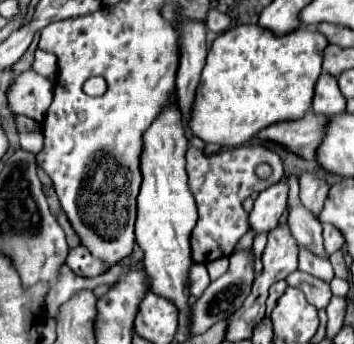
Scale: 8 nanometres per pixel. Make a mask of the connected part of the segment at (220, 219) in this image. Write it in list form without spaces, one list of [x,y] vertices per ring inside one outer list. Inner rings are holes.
[[[263,143],[223,149],[213,155],[205,155],[199,149],[189,147],[185,158],[188,184],[199,209],[199,221],[191,233],[191,257],[195,263],[209,263],[219,257],[229,257],[239,237],[243,237],[249,229],[247,211],[241,207],[243,199],[253,191],[259,193],[279,183],[283,179],[283,161]],[[259,163],[269,163],[273,167],[271,177],[265,181],[255,175],[255,167]]]

